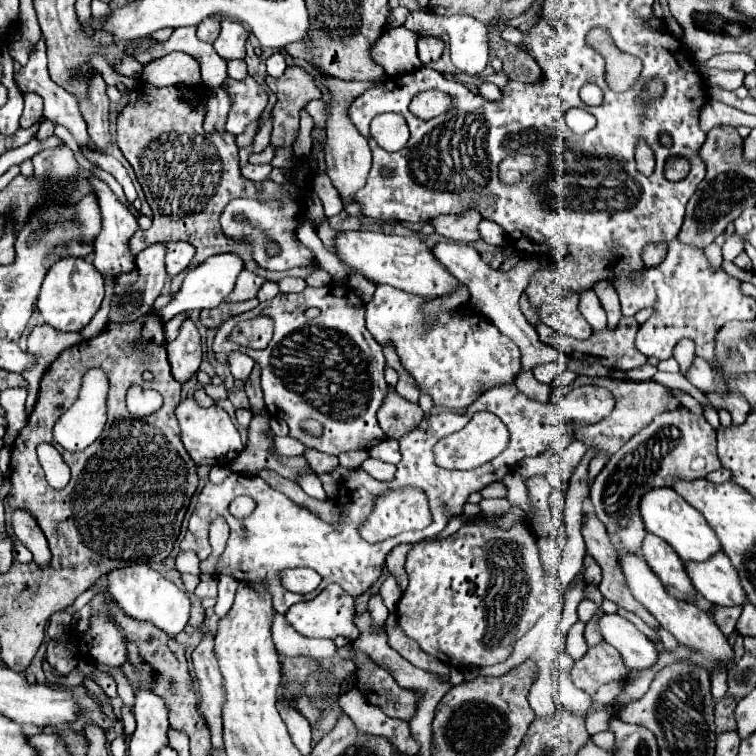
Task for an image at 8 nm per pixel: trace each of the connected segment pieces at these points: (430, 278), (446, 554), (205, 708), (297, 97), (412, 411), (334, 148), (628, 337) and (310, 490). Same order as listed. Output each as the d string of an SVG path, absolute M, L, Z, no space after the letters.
M368 230L338 232L334 238L334 254L346 266L354 268L358 274L366 276L368 280L374 280L378 284L390 284L394 288L412 294L442 298L448 296L458 286L458 280L454 280L448 274L448 270L436 262L436 258L430 254L430 248L418 236L402 238L394 234L368 232Z
M466 524L442 542L420 542L406 556L408 590L398 602L398 622L424 652L452 666L492 666L504 662L514 642L522 638L536 620L548 612L546 592L550 574L540 562L540 548L528 526L516 524L508 530L490 524Z
M208 634L192 652L194 674L200 690L200 712L212 730L212 746L222 750L222 702L226 702L226 690L222 690L222 672L214 654L214 638Z
M288 66L280 78L266 76L264 84L274 92L276 104L272 108L272 146L292 146L298 134L298 114L308 100L322 98L312 74L300 66Z
M394 390L388 394L382 408L378 410L380 428L386 432L388 438L394 438L394 440L414 430L414 426L418 426L422 418L424 418L424 412L420 410L420 406L404 400Z
M324 76L324 86L332 92L332 108L330 108L330 120L328 120L328 142L326 142L326 174L330 176L334 188L338 190L340 198L344 204L350 204L354 200L354 194L366 184L368 172L370 172L370 164L372 164L372 156L370 156L370 148L366 138L354 128L354 124L350 124L348 120L348 106L350 102L360 96L362 92L366 92L372 86L378 86L386 80L386 76L382 76L378 82L342 82L330 76Z
M622 316L616 328L596 330L588 340L570 340L572 354L588 354L608 360L610 368L632 370L646 364L646 356L638 354L634 348L634 338L638 332L638 322L634 318Z
M304 474L298 478L298 484L302 486L302 490L308 494L308 496L314 496L318 500L326 500L326 492L320 484L320 480L314 476L314 474Z

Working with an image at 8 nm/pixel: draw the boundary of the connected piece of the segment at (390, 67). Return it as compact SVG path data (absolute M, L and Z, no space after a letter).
M388 28L372 48L372 60L384 68L388 76L406 74L420 68L416 64L418 34L406 28Z

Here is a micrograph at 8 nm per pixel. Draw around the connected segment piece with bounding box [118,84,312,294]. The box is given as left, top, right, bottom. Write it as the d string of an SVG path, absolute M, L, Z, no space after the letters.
M148 84L140 86L148 100L146 104L126 106L118 116L118 146L126 160L132 164L136 178L146 194L152 208L154 220L148 230L138 230L130 238L130 254L138 255L150 244L186 241L196 248L196 256L188 268L174 276L171 282L172 293L179 291L185 274L204 262L206 258L222 252L234 252L234 240L222 234L218 226L218 216L232 198L258 198L274 200L284 196L302 194L302 178L312 178L310 168L300 160L292 170L292 178L284 184L270 180L252 182L240 174L238 166L238 146L236 136L228 132L208 134L202 128L204 110L202 98L206 88L200 90L190 102L184 100L174 86L152 88Z

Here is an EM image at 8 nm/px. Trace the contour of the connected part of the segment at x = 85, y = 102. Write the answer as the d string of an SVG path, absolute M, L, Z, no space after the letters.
M94 70L94 74L90 74L90 94L78 102L88 124L88 134L98 152L106 152L110 146L110 98L106 96L106 88L100 72Z

